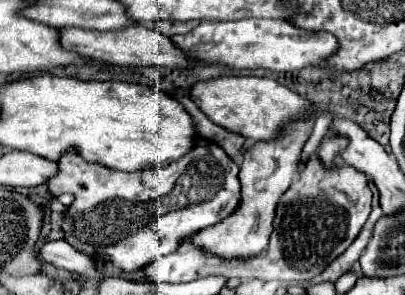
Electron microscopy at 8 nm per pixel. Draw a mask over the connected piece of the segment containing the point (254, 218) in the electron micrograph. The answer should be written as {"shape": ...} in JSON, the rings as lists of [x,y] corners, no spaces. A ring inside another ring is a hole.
{"shape":[[[296,120],[286,126],[286,130],[274,138],[272,142],[256,142],[246,150],[244,160],[240,164],[240,184],[242,184],[242,202],[238,210],[226,218],[224,222],[200,230],[192,244],[206,254],[224,260],[244,260],[258,256],[262,250],[268,248],[268,238],[272,234],[272,222],[276,214],[276,204],[280,196],[288,190],[288,186],[296,180],[296,168],[300,162],[300,152],[304,142],[312,132],[312,120]]]}

